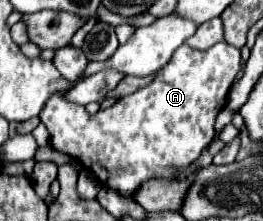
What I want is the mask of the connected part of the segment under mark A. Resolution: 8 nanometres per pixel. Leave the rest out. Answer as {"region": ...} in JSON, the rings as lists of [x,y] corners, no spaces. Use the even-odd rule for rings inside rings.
{"region":[[[217,43],[211,49],[199,51],[189,45],[181,45],[177,53],[173,53],[173,59],[165,69],[161,69],[153,83],[119,99],[109,109],[99,109],[95,115],[89,115],[83,105],[73,105],[67,101],[65,93],[53,93],[49,101],[45,103],[45,109],[41,109],[39,119],[43,119],[49,135],[51,145],[65,155],[75,157],[87,171],[91,171],[103,187],[109,187],[111,191],[123,195],[123,197],[135,197],[139,187],[149,179],[175,179],[175,175],[197,161],[197,157],[203,153],[203,149],[213,141],[215,135],[215,117],[225,107],[227,93],[231,89],[231,83],[241,67],[241,53],[231,47],[229,43]]]}

